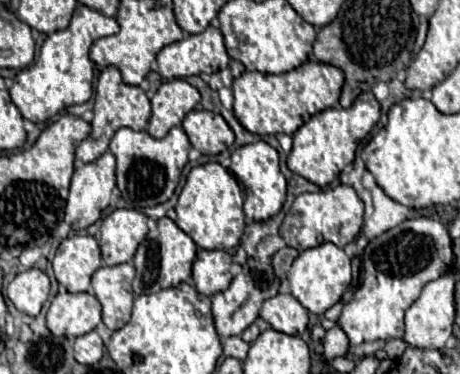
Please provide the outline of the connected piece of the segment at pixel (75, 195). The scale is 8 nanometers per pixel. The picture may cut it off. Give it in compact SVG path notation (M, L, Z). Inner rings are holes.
M105 152L95 162L77 166L75 174L71 178L69 198L67 198L67 206L65 206L65 222L75 232L83 232L91 224L95 224L103 216L103 212L109 208L113 190L115 190L115 158L111 152Z

